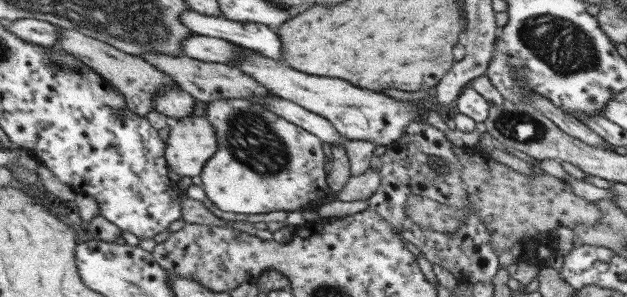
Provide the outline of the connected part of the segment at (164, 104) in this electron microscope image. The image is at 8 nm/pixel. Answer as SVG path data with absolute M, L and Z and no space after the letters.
M164 88L153 97L153 109L176 120L192 116L196 98L180 88Z

